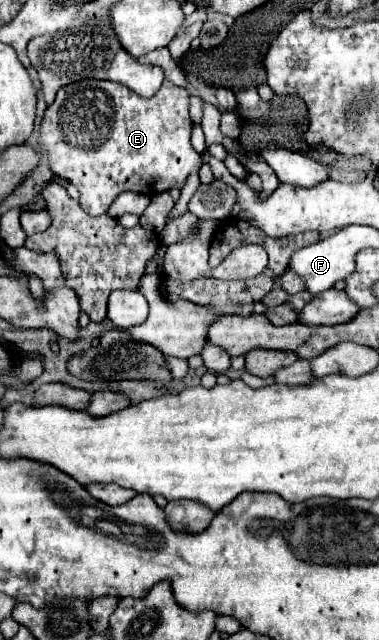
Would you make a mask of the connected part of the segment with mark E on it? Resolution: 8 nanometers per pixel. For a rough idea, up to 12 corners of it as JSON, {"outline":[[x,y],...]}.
{"outline":[[58,90],[38,142],[90,216],[202,166],[188,92]]}

